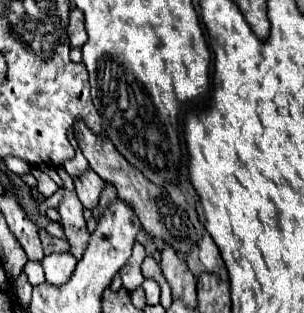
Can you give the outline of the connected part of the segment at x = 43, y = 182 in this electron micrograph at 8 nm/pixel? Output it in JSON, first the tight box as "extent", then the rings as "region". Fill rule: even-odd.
{"extent":[32,168,58,198],"region":[[[32,168],[32,174],[34,174],[34,176],[36,176],[36,180],[38,180],[38,190],[40,190],[40,194],[42,194],[42,196],[50,198],[50,196],[58,190],[56,182],[54,182],[48,174],[44,174],[40,168]]]}

